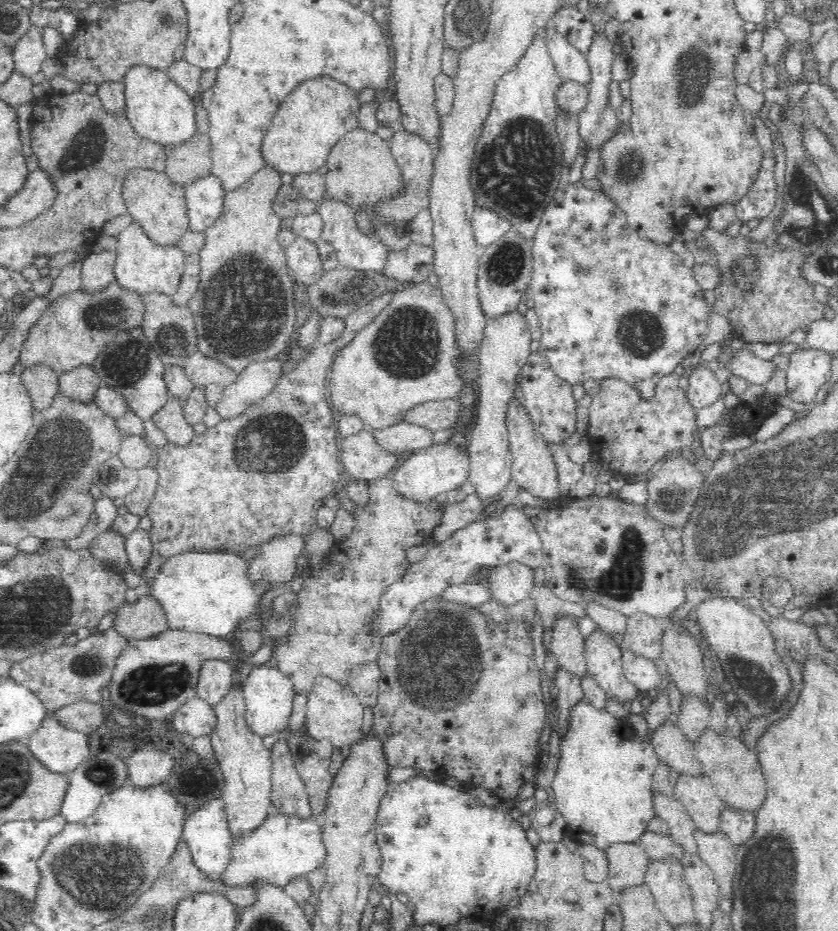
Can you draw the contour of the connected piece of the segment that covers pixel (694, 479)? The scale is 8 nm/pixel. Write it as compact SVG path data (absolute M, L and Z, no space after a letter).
M679 454L667 458L661 469L646 484L646 512L650 517L671 527L683 527L693 511L698 496L702 493L703 482L710 470L698 470L692 463Z

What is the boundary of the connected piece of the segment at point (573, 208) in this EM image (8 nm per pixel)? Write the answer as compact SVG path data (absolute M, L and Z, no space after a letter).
M562 180L562 186L553 194L552 202L544 208L536 235L531 239L532 246L532 298L536 302L536 312L541 325L541 339L538 341L539 354L544 355L546 362L554 374L566 381L568 385L576 386L584 380L615 379L626 382L638 391L650 392L660 379L673 372L674 368L682 362L684 356L693 352L705 339L709 331L707 326L708 307L704 302L703 290L692 277L692 269L682 263L679 256L674 254L668 245L659 245L654 242L638 238L633 230L626 225L624 214L605 197L605 194L585 188L580 183L571 184Z

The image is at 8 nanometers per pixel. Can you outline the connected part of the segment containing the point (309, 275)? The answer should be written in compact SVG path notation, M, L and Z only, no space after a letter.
M296 237L294 242L285 248L285 253L290 274L298 283L310 285L319 280L323 268L316 242Z

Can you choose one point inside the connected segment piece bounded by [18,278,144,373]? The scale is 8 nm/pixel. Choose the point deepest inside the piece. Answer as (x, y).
(74, 331)

